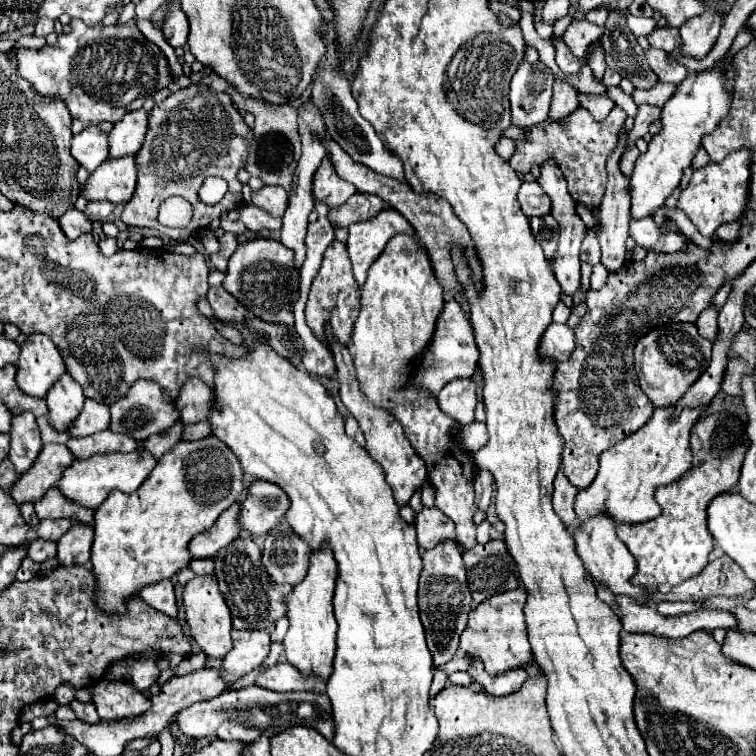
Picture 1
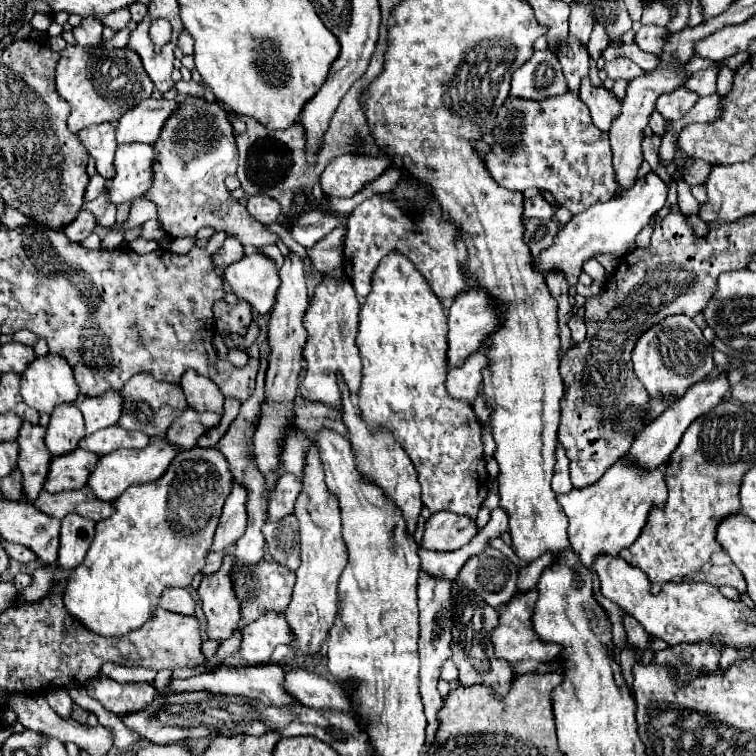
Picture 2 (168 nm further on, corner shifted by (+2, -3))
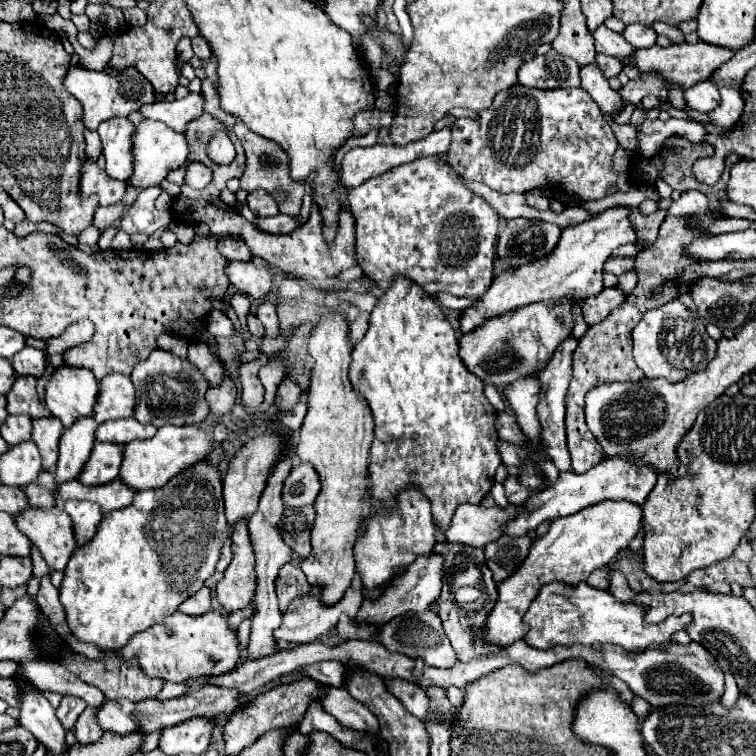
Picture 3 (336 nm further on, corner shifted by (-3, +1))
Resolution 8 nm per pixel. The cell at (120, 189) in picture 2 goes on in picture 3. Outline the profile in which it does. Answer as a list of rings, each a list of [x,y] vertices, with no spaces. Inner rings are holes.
[[[142,120],[132,136],[132,156],[134,156],[134,172],[128,180],[128,186],[132,188],[150,188],[158,186],[170,170],[180,168],[186,164],[188,158],[188,144],[186,138],[172,128],[166,128],[162,122],[152,122],[152,120]]]

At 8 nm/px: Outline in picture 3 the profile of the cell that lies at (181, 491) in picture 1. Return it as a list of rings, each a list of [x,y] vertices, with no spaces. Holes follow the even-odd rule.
[[[200,460],[196,464],[192,464],[190,468],[186,468],[184,472],[180,472],[178,476],[170,478],[162,488],[156,490],[146,490],[146,492],[138,492],[134,496],[134,502],[128,508],[122,510],[114,510],[102,516],[94,540],[86,542],[84,546],[76,548],[66,570],[64,570],[64,580],[62,580],[62,588],[60,588],[60,602],[66,608],[66,618],[68,618],[68,626],[70,630],[82,640],[82,642],[90,642],[96,644],[102,650],[120,650],[130,636],[150,628],[152,624],[156,624],[158,620],[164,620],[166,616],[170,616],[170,612],[174,612],[178,608],[178,604],[182,600],[186,600],[188,596],[192,596],[194,592],[198,592],[204,586],[204,580],[210,578],[214,574],[216,562],[220,558],[220,548],[224,544],[224,540],[228,538],[228,524],[226,524],[226,516],[224,516],[224,500],[222,500],[222,472],[218,466],[210,464],[208,460]]]

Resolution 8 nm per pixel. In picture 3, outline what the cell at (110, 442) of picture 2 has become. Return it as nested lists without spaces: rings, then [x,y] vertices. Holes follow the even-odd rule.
[[[134,418],[128,420],[110,420],[96,428],[96,442],[108,444],[128,444],[136,438],[150,438],[156,434],[152,424],[140,424]]]

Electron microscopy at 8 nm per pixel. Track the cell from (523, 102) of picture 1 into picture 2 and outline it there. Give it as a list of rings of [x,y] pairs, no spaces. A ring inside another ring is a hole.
[[[535,52],[517,72],[513,72],[511,96],[545,100],[549,96],[565,94],[569,88],[561,72],[561,64],[553,52]]]

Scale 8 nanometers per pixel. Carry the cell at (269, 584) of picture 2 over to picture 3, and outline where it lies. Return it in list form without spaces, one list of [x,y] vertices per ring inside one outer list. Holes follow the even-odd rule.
[[[286,564],[280,568],[276,578],[276,596],[278,596],[282,612],[288,608],[290,600],[294,600],[296,596],[304,596],[308,590],[310,586],[306,584],[304,572],[298,566]]]

